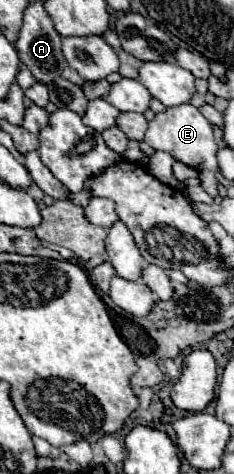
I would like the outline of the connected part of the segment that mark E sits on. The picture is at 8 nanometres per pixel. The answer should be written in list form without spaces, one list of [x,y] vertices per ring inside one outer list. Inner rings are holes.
[[[192,104],[174,106],[162,114],[156,114],[156,118],[148,122],[144,142],[150,144],[154,150],[170,152],[176,160],[180,160],[196,170],[214,170],[214,172],[218,170],[218,160],[216,160],[218,146],[214,142],[212,124]]]

